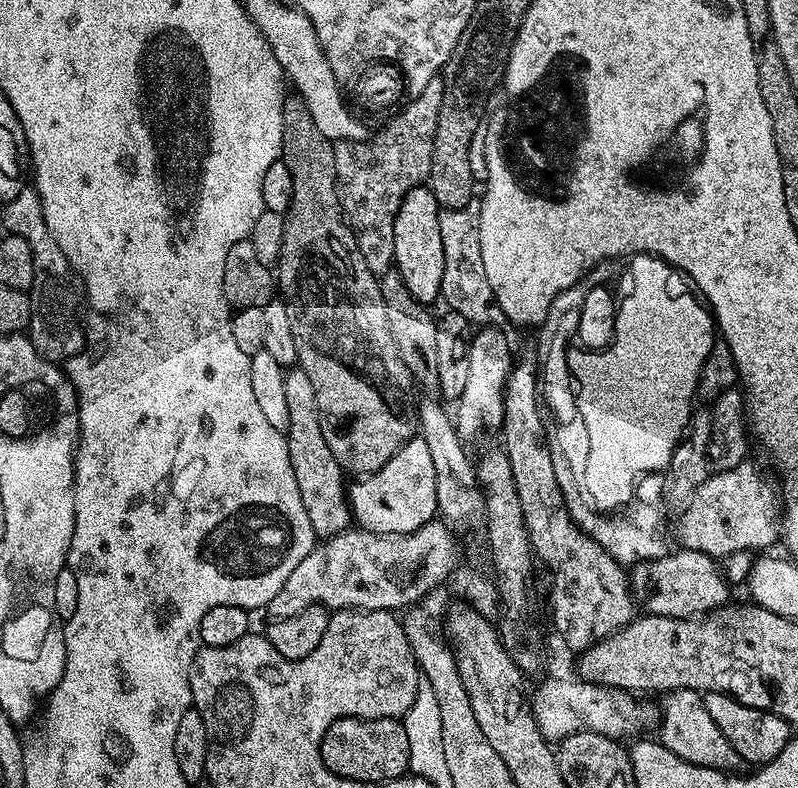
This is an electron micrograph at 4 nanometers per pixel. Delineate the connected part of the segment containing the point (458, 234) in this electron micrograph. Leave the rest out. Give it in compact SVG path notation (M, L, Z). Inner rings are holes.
M472 199L467 206L443 209L439 218L443 248L441 299L451 311L462 314L470 324L490 326L499 323L502 313L492 299L492 287L482 263L480 203Z

